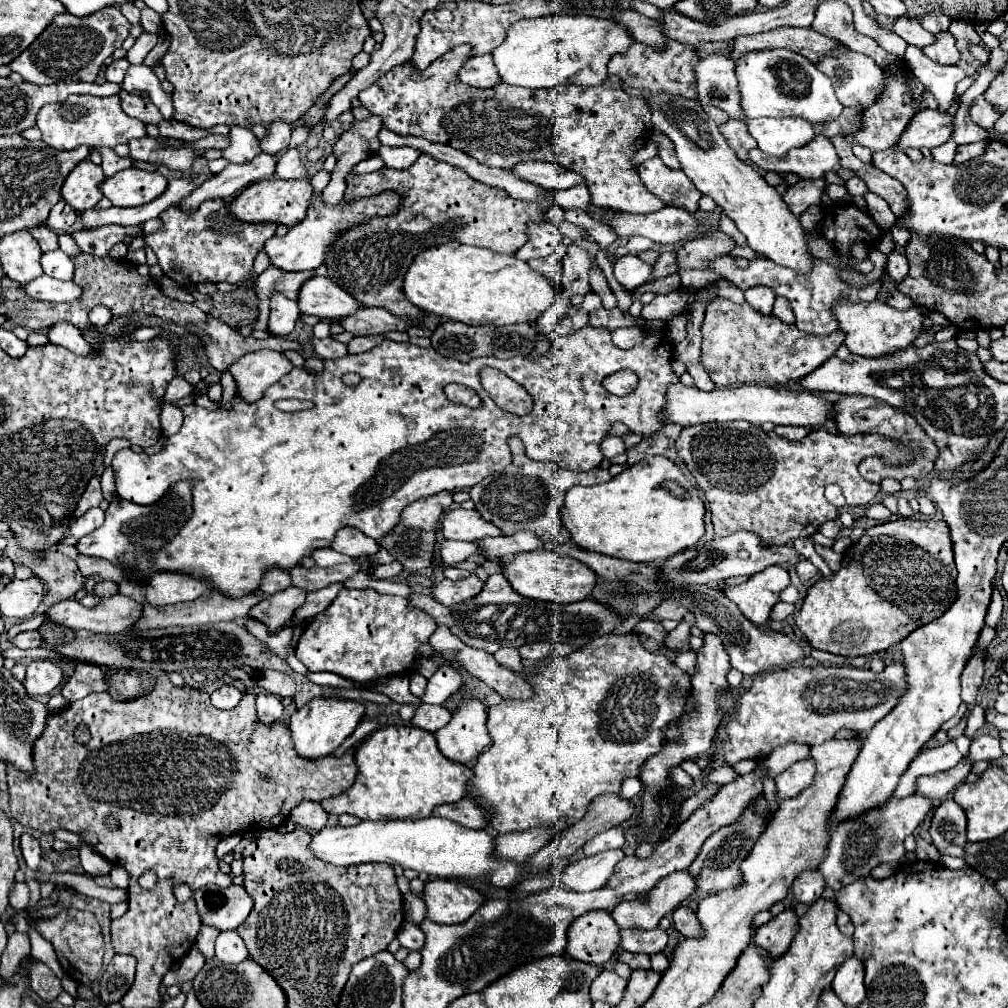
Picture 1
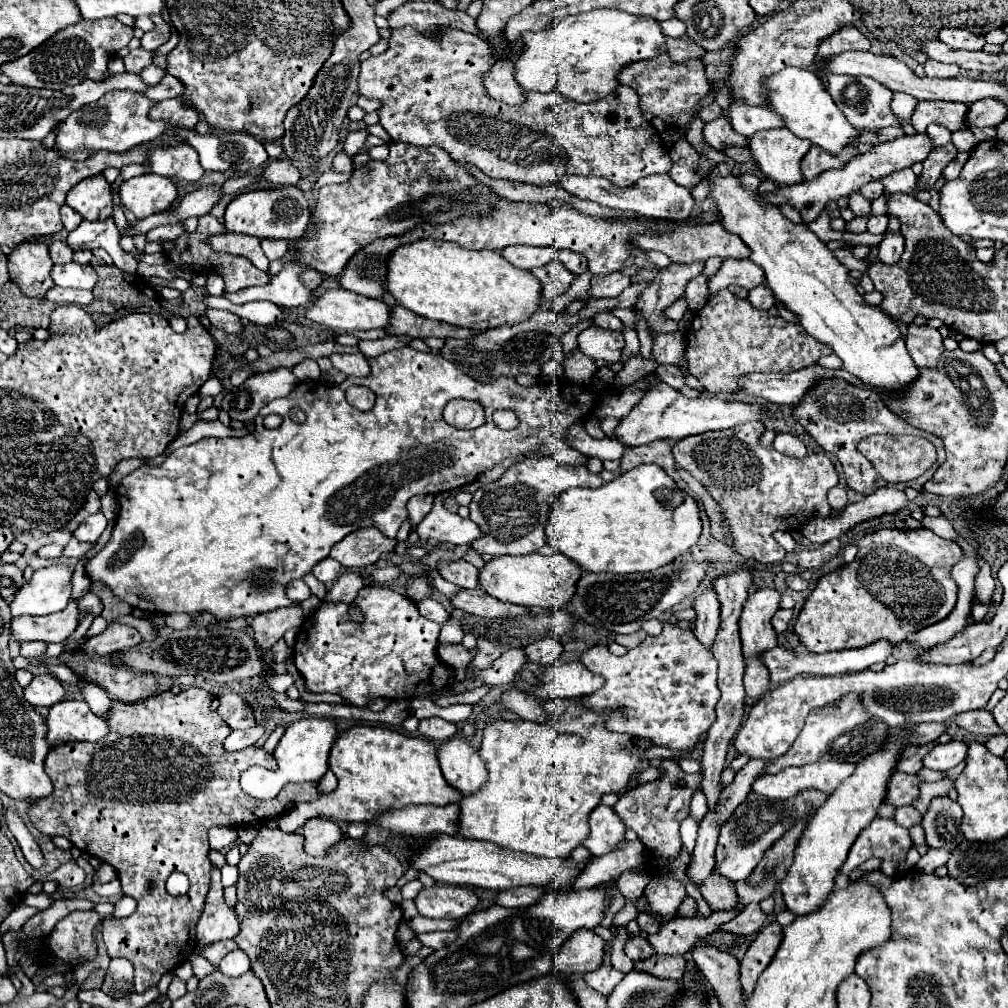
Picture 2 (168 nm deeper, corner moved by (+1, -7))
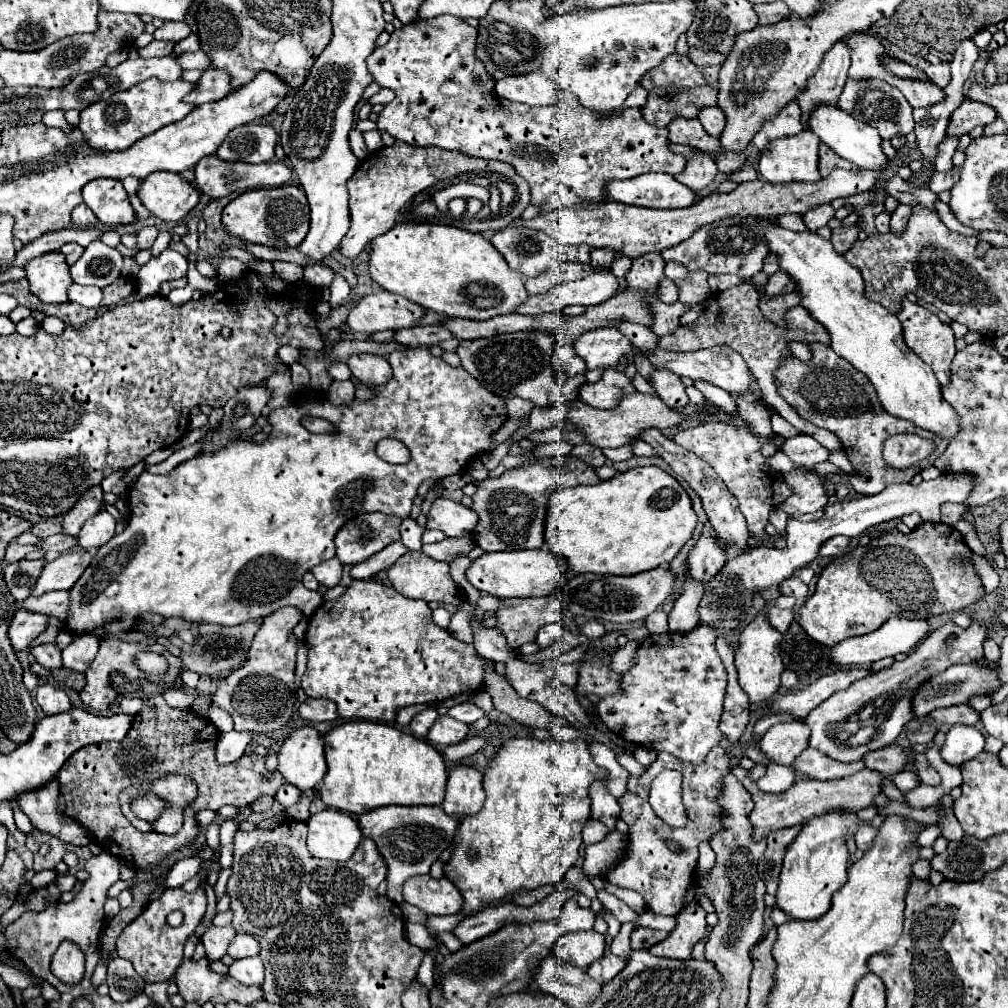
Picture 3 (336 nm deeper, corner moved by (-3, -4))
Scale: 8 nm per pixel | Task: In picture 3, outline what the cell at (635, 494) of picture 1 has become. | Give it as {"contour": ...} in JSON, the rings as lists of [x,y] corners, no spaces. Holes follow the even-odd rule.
{"contour":[[[646,465],[630,469],[626,473],[618,473],[612,479],[600,481],[594,487],[580,485],[554,491],[548,499],[544,541],[556,557],[562,557],[566,561],[568,571],[576,575],[636,575],[670,563],[682,549],[682,545],[692,537],[696,523],[698,517],[682,485],[664,469],[656,465]]]}

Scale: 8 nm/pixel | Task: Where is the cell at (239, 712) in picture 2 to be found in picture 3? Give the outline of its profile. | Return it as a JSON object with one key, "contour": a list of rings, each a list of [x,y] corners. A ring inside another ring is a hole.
{"contour":[[[290,607],[274,611],[270,617],[266,617],[252,641],[246,663],[240,669],[232,671],[226,679],[218,681],[218,689],[212,695],[212,705],[224,709],[234,719],[236,731],[268,735],[292,721],[292,715],[298,707],[298,687],[294,685],[298,639],[292,637],[292,629],[302,617],[304,615],[298,609]]]}

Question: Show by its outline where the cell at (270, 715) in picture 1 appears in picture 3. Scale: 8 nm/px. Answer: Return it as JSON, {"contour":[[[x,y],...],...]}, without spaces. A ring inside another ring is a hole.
{"contour":[[[232,730],[222,733],[216,745],[216,759],[220,765],[226,765],[239,759],[251,741],[252,733],[249,731]]]}

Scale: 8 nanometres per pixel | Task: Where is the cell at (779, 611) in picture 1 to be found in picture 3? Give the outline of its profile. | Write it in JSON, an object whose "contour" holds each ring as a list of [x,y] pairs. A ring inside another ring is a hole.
{"contour":[[[772,607],[772,609],[768,611],[768,623],[770,623],[776,631],[780,631],[780,633],[786,633],[786,631],[788,631],[792,619],[794,619],[794,613],[788,611],[788,609]]]}

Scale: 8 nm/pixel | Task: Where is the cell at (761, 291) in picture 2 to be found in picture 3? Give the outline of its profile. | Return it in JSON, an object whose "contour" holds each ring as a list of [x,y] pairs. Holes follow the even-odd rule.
{"contour":[[[778,271],[774,275],[770,275],[768,283],[766,283],[766,295],[776,295],[776,293],[792,293],[796,289],[796,281],[784,273],[784,271]]]}

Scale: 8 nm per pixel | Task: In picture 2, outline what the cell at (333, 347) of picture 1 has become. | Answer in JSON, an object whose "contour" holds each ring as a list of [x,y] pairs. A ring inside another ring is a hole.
{"contour":[[[358,352],[358,354],[332,354],[330,356],[332,366],[344,374],[352,376],[366,376],[370,372],[368,360]]]}

